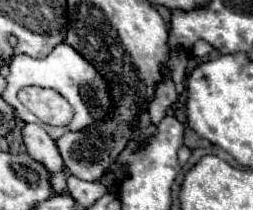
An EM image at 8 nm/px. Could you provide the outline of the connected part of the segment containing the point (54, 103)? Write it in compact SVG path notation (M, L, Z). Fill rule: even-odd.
M26 87L18 93L18 99L46 125L68 125L72 117L72 109L68 101L54 93L52 89L42 87Z

